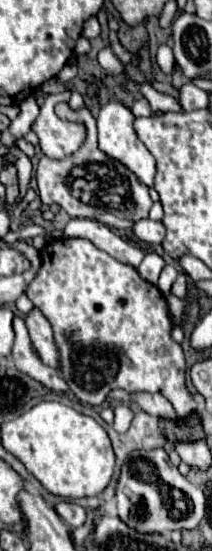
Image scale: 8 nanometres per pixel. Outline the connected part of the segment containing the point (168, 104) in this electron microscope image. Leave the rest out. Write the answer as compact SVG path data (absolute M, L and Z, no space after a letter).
M129 79L129 81L127 81L127 89L143 93L145 99L151 101L151 109L155 109L155 111L183 111L181 105L179 105L179 101L177 101L175 97L171 97L171 95L163 95L163 93L157 93L151 85L139 85L137 81Z

